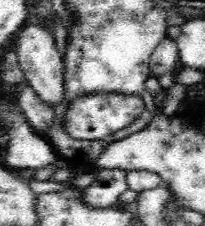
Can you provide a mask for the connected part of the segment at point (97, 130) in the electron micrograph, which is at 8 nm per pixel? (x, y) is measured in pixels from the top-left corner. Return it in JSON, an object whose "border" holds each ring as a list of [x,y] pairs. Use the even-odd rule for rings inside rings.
{"border":[[[95,94],[76,98],[65,112],[65,133],[79,140],[95,140],[127,128],[133,122],[133,95]]]}

